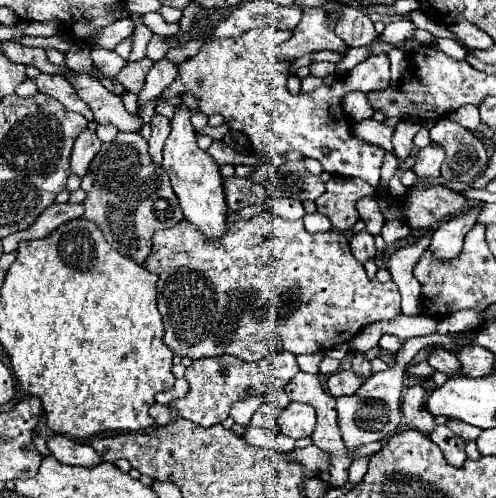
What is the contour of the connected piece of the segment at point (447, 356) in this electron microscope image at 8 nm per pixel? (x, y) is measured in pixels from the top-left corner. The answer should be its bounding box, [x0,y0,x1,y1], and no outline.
[427,348,459,378]

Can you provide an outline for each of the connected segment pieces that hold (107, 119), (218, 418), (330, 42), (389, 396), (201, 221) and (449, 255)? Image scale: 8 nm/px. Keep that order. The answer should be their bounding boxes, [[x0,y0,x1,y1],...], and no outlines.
[[69,74,143,132],[169,352,299,428],[279,8,349,62],[337,362,405,448],[163,104,227,242],[427,206,479,262]]

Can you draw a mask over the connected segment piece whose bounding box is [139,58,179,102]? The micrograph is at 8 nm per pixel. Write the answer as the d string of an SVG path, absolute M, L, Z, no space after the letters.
M167 58L157 60L147 74L145 88L139 92L139 102L145 102L145 100L151 100L151 98L159 96L177 78L177 68L179 66L169 62Z

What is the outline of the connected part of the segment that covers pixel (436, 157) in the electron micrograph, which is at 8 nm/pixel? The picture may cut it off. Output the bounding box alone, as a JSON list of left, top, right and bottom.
[413,146,445,176]

